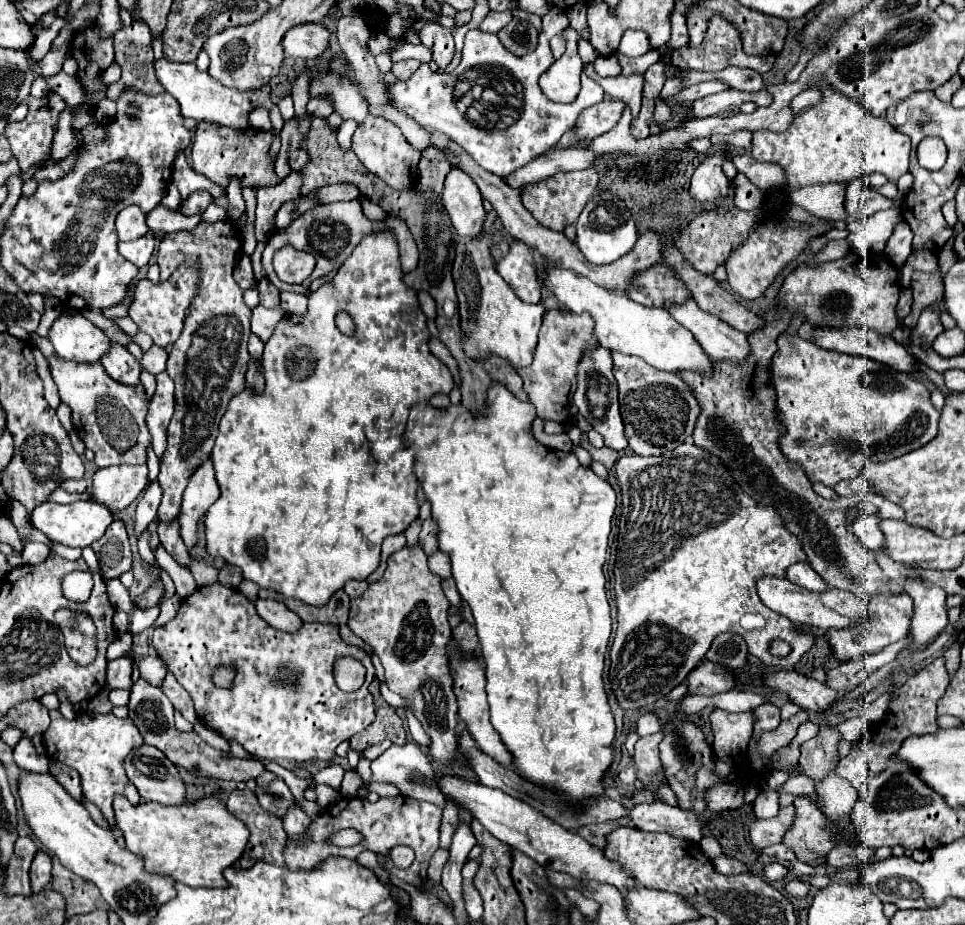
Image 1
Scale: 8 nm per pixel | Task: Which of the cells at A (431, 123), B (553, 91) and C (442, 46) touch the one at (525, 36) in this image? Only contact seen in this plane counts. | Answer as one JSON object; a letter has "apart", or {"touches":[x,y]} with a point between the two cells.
{"A":{"touches":[515,53]},"B":"apart","C":"apart"}

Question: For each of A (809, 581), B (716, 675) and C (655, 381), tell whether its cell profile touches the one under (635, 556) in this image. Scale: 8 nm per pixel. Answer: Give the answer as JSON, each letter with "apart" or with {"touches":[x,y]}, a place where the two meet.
{"A":{"touches":[792,565]},"B":{"touches":[693,669]},"C":{"touches":[657,455]}}

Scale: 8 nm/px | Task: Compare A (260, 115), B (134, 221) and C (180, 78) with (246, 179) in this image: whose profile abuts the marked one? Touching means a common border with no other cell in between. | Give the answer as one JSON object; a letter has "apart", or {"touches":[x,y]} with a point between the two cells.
{"A":{"touches":[261,129]},"B":"apart","C":{"touches":[223,125]}}

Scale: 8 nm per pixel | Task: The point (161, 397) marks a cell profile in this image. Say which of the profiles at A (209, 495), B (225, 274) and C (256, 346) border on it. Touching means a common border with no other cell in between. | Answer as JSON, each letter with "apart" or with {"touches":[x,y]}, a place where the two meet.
{"A":"apart","B":{"touches":[172,413]},"C":"apart"}

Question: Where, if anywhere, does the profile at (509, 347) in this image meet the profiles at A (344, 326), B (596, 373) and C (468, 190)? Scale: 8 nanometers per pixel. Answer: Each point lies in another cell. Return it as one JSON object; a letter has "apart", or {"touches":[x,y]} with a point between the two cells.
{"A":"apart","B":"apart","C":{"touches":[472,238]}}

